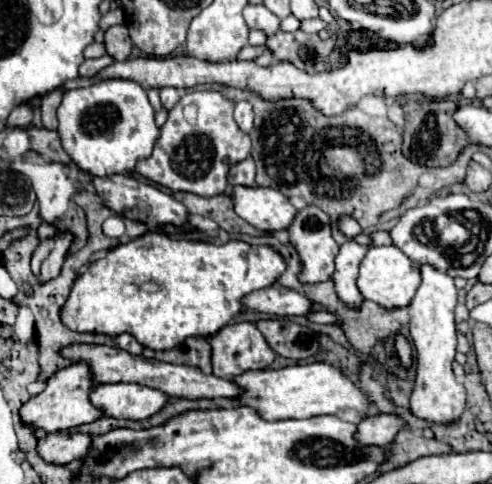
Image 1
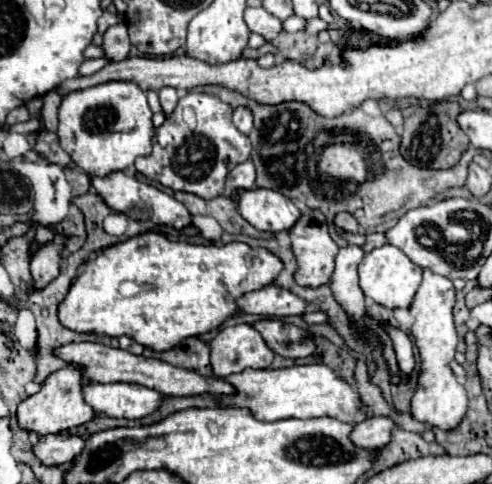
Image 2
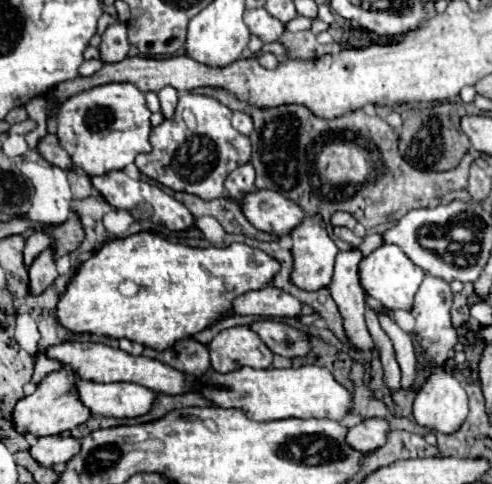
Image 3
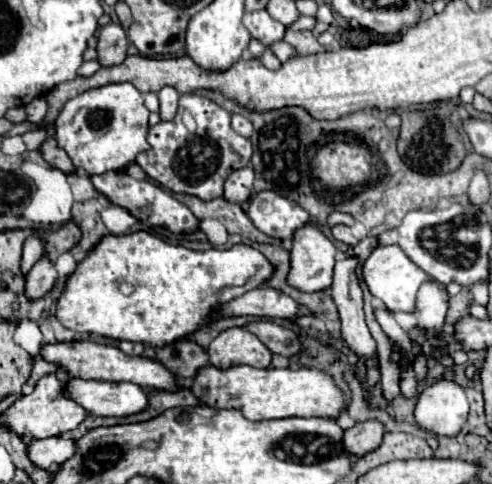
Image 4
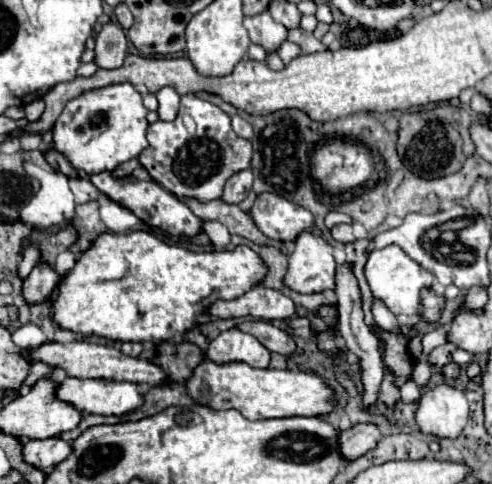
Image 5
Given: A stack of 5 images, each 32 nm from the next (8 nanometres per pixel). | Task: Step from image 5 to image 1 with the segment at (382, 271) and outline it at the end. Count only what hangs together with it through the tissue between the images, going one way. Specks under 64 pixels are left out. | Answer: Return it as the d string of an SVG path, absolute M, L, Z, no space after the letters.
M372 246L368 248L368 254L360 264L360 276L356 284L366 300L372 300L388 310L404 308L410 304L412 296L416 294L416 288L420 284L420 268L416 262L404 256L404 252L400 252L396 246Z

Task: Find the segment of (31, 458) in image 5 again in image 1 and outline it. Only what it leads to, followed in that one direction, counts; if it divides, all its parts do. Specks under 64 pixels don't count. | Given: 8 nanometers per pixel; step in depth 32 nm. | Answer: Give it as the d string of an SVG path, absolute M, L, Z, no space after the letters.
M54 432L38 440L38 454L50 464L70 464L72 460L82 460L88 454L88 448L92 448L92 436L82 432Z

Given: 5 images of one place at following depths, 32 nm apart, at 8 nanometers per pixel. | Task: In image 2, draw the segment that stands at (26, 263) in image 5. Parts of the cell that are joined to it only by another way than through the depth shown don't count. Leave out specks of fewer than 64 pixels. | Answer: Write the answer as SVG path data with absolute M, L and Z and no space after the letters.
M38 226L36 228L36 244L34 244L34 248L48 244L52 238L54 238L54 230L50 230L48 226Z

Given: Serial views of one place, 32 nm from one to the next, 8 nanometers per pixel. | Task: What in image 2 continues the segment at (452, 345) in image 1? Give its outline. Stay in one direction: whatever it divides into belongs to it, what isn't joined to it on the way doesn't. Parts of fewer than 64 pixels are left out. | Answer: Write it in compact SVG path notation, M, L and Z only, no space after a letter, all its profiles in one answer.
M424 268L422 284L410 306L410 314L414 316L410 334L420 352L420 374L418 374L416 392L412 396L412 416L420 422L426 422L430 426L438 426L444 430L458 426L468 410L466 390L462 384L458 384L450 368L450 362L454 360L454 352L458 344L458 334L454 328L454 318L452 318L454 302L456 302L456 290L452 280L448 280L446 276L428 272L428 268Z

